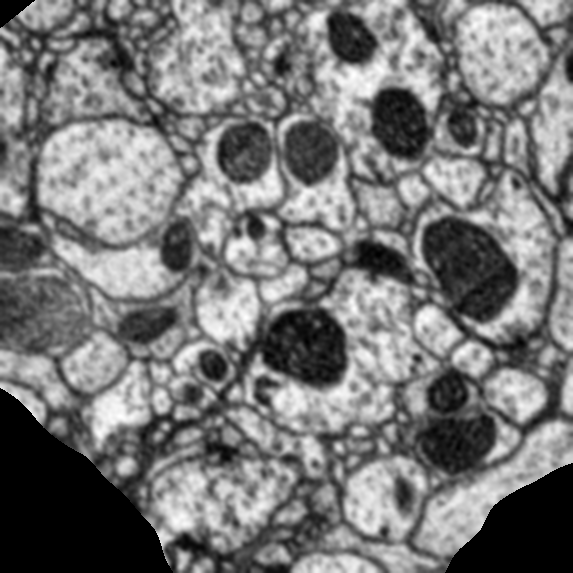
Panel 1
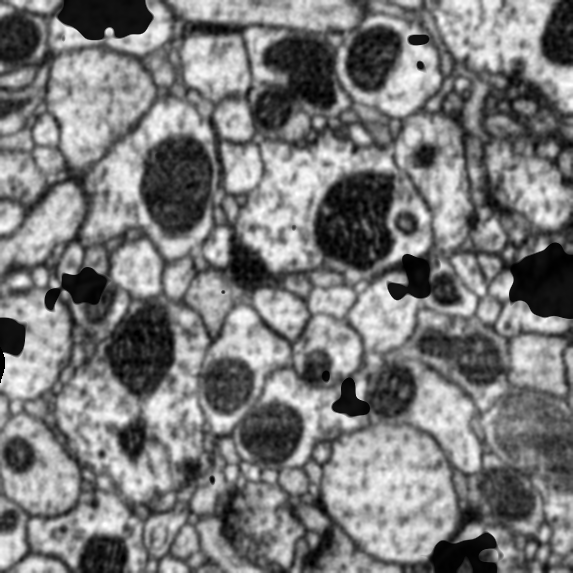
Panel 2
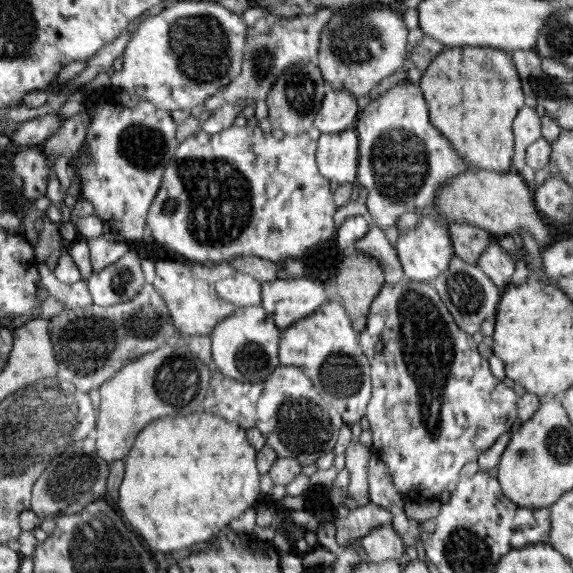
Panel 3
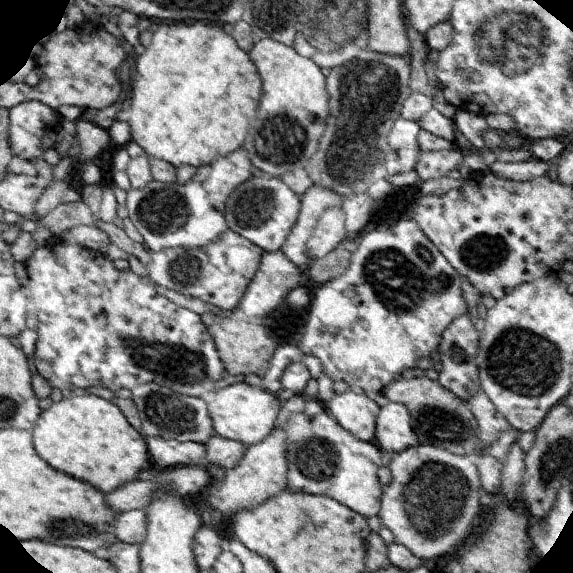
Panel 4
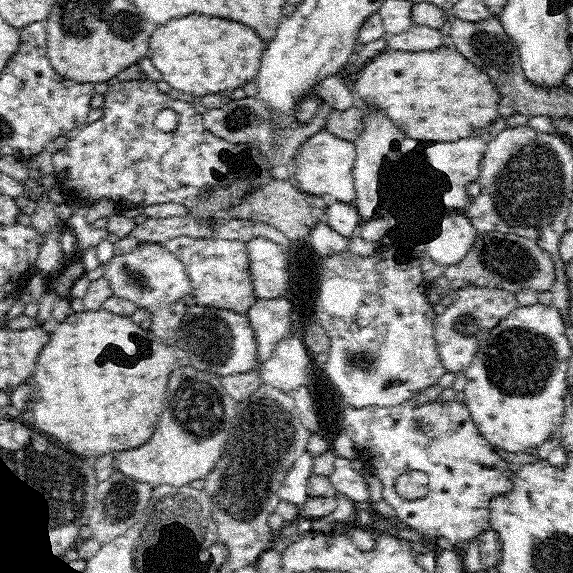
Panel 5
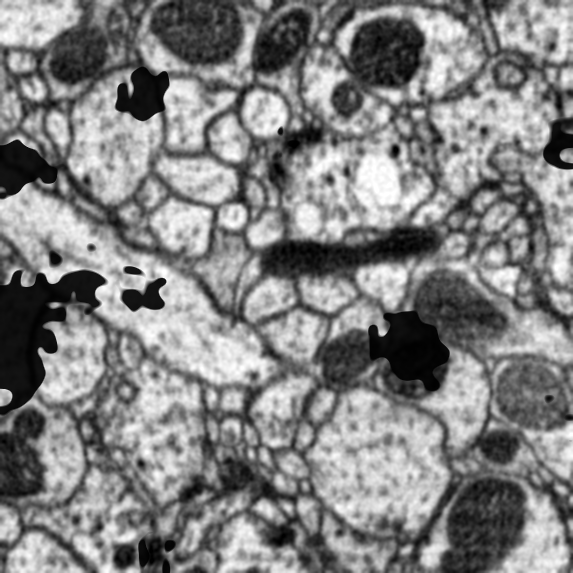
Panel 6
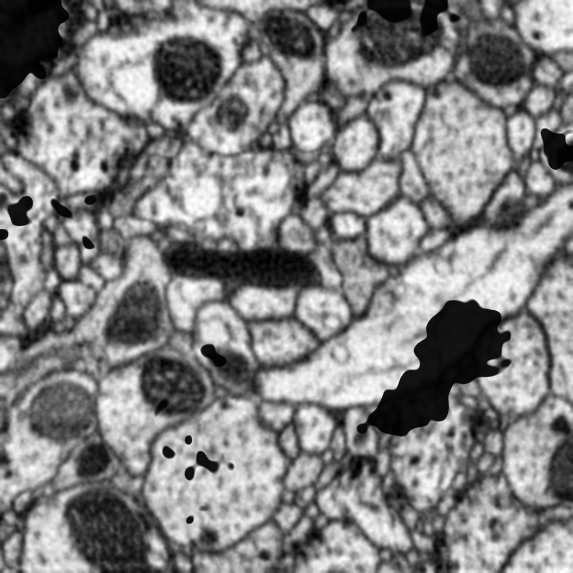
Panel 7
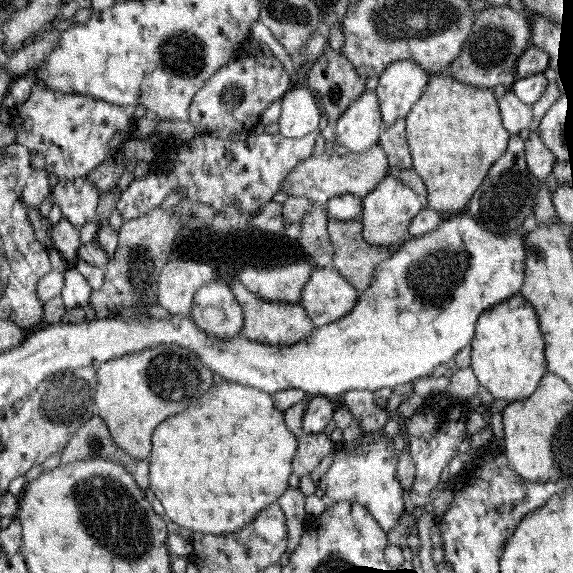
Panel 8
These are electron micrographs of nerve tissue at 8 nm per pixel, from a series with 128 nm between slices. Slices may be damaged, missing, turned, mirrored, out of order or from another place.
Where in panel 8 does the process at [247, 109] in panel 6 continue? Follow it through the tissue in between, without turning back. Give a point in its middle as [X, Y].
[299, 117]

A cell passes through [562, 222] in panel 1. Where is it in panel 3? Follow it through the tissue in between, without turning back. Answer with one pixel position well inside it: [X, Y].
[497, 263]

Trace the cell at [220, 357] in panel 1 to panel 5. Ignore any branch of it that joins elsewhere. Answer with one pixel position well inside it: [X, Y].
[293, 488]

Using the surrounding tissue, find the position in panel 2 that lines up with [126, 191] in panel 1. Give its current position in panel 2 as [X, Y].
[393, 470]

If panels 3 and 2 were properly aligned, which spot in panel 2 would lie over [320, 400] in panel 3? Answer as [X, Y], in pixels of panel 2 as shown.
[252, 411]

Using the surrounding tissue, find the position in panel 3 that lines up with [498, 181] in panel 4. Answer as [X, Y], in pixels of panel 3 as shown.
[72, 186]

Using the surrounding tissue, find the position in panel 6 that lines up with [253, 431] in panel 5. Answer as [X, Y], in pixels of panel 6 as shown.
[440, 315]

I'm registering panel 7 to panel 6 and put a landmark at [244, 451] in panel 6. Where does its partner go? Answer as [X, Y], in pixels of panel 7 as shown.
[344, 460]

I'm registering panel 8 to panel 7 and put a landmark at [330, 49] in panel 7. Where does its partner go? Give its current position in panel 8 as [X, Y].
[325, 32]

